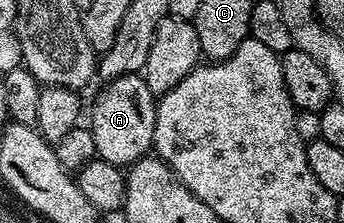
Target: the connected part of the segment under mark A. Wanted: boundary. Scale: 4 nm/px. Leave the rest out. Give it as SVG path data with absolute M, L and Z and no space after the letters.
M141 74L121 75L109 80L94 103L88 126L96 141L95 156L114 167L129 168L137 159L147 158L154 146L156 97Z

